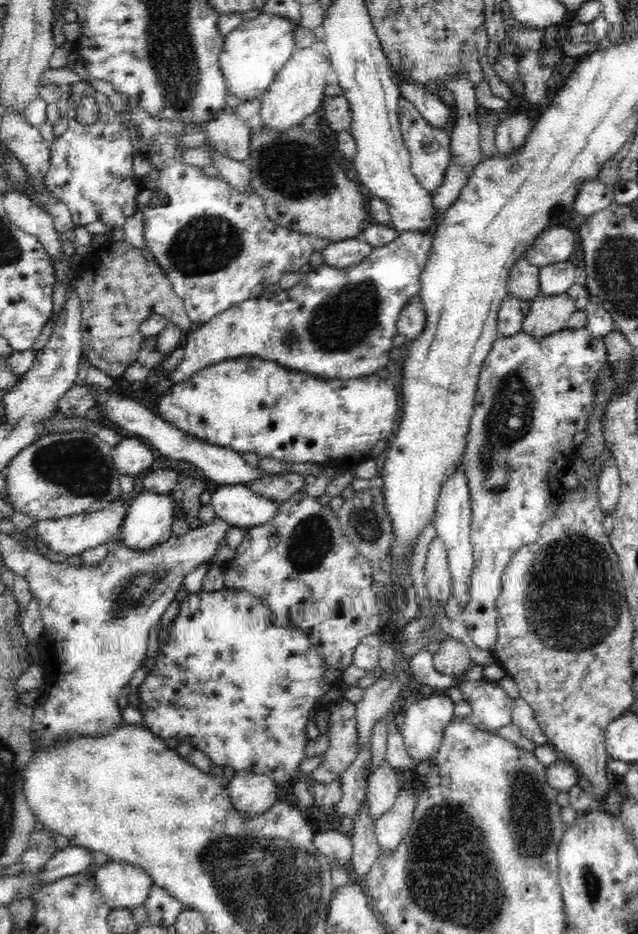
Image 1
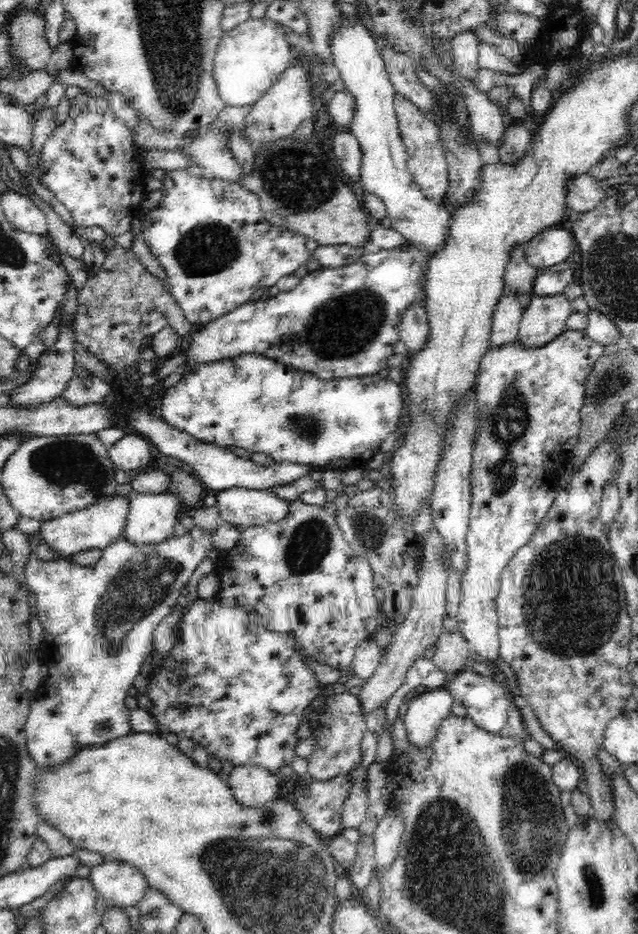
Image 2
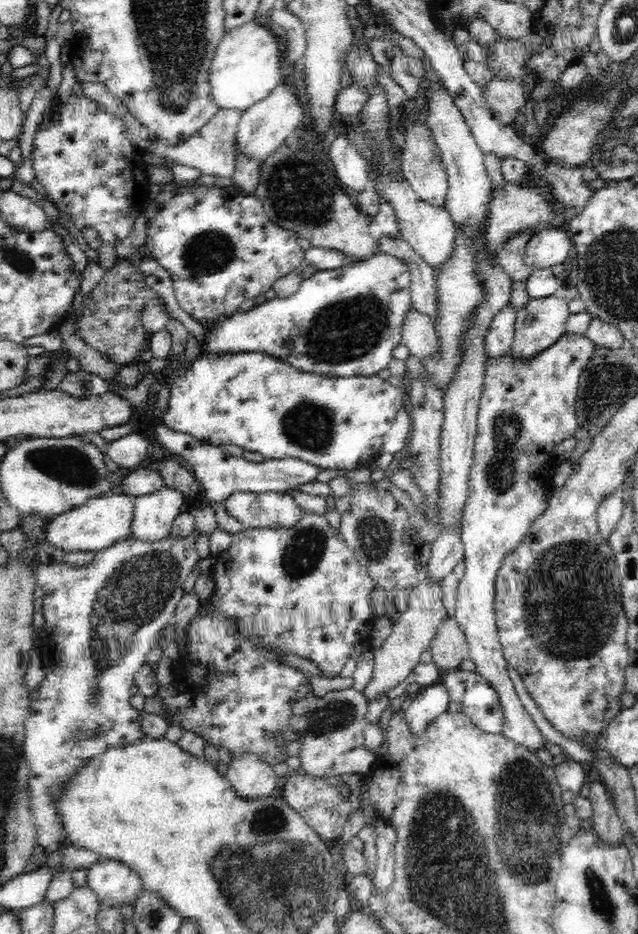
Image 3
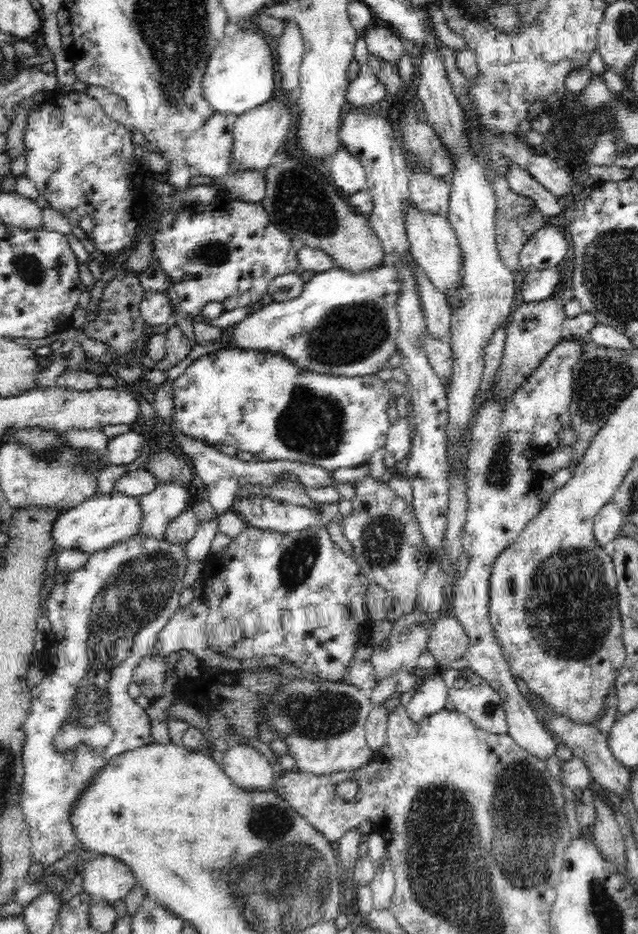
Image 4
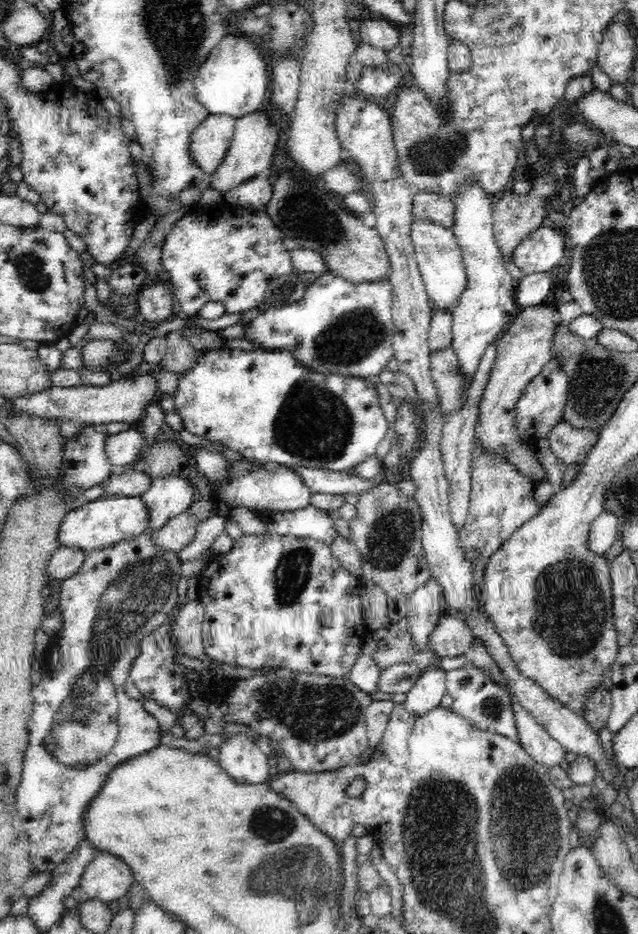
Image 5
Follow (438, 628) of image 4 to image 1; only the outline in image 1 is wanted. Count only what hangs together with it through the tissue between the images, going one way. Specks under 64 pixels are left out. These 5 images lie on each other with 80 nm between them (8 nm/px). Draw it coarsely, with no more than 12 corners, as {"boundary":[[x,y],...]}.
{"boundary":[[446,636],[433,654],[440,674],[460,678],[470,670],[470,650]]}

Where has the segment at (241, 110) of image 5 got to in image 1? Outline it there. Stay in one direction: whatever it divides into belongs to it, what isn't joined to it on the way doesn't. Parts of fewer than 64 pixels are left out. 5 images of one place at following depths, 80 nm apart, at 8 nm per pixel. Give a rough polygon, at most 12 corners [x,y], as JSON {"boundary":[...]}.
{"boundary":[[259,13],[225,37],[226,94],[252,103],[295,52],[292,19]]}

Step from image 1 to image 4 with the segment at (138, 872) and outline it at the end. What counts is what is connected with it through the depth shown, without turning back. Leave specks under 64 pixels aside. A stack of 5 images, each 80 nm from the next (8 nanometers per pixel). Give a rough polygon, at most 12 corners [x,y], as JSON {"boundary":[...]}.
{"boundary":[[94,855],[82,866],[83,890],[114,905],[136,886],[130,867]]}

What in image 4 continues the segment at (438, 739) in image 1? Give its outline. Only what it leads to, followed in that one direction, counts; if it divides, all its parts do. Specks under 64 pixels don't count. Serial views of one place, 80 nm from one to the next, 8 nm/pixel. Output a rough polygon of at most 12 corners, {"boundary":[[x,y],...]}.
{"boundary":[[440,669],[416,684],[406,706],[422,722],[444,710],[448,687]]}

